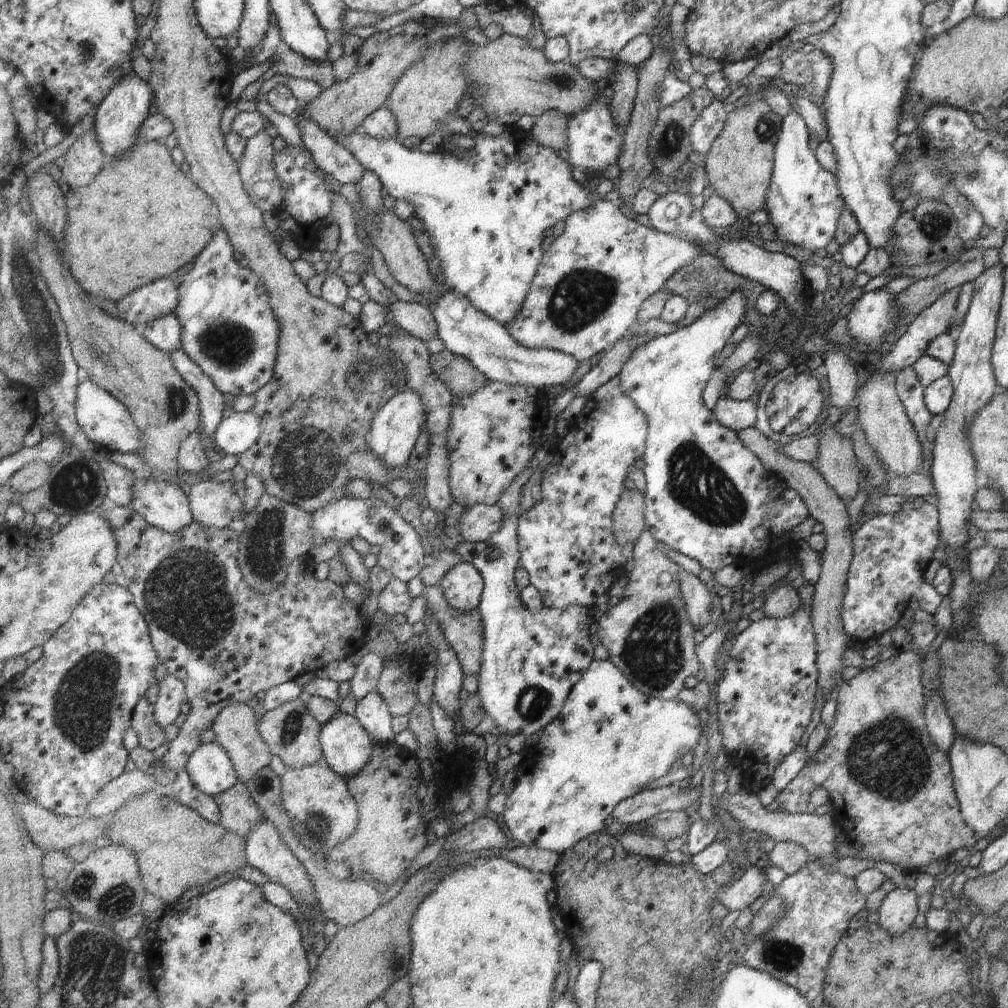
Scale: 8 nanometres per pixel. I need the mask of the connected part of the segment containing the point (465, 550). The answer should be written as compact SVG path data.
M542 456L538 458L538 461L533 461L529 466L527 466L527 470L523 472L523 474L519 474L519 478L509 486L509 490L501 496L501 500L499 500L498 504L503 508L503 514L505 514L505 522L503 522L503 526L501 526L501 530L494 534L489 540L485 542L479 543L457 543L454 550L462 556L463 562L473 563L481 572L482 576L485 580L485 592L483 593L483 600L481 600L481 606L479 606L480 611L483 616L483 624L485 624L485 644L483 644L483 656L481 656L481 674L477 677L478 680L478 691L479 698L481 698L481 702L483 702L483 708L487 712L487 715L490 715L493 720L495 720L495 724L499 726L499 730L503 732L503 734L519 734L522 733L525 736L533 736L533 734L537 734L537 732L542 732L542 730L551 724L555 719L559 718L563 707L569 698L571 690L575 684L582 679L582 675L585 675L589 670L591 663L594 662L594 651L596 647L593 648L591 645L591 626L593 626L594 618L592 616L592 612L590 607L584 607L581 605L574 605L569 608L555 608L555 607L545 607L539 614L533 614L526 607L523 602L522 596L520 595L521 591L518 589L518 584L516 583L516 571L518 566L520 565L521 560L521 549L519 548L519 518L521 516L521 490L525 488L525 484L529 482L529 478L533 476L533 472L535 472L535 468L539 465L539 461L542 459Z

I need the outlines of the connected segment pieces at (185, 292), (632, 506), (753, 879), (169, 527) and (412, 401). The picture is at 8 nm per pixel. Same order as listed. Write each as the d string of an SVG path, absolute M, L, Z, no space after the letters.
M225 229L215 230L211 242L183 277L179 288L179 306L174 313L181 323L182 348L211 378L221 394L234 397L254 395L274 378L281 324L271 308L271 298L265 284L253 270L239 265L237 251Z
M635 488L625 491L613 514L615 540L619 544L633 544L648 528L645 520L645 497Z
M764 863L749 865L737 881L723 889L723 893L719 895L719 903L728 911L743 910L761 896L761 888L767 881Z
M138 472L133 490L135 494L129 508L141 514L151 526L179 534L194 521L188 494L175 482L157 482Z
M405 388L402 393L396 394L377 412L371 430L367 434L367 444L371 451L375 452L385 466L389 468L389 472L399 470L403 466L409 464L411 452L417 444L417 440L421 437L421 428L426 425L427 412L425 412L425 404L423 398L419 396L419 392Z

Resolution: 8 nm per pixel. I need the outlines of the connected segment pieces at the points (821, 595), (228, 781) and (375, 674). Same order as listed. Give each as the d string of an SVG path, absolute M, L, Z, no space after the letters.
M744 429L735 432L735 436L742 441L758 459L761 464L782 480L787 487L795 491L805 503L808 516L819 522L823 527L825 547L821 553L821 564L818 580L814 584L814 593L810 606L810 620L815 636L815 655L816 655L816 671L817 671L817 702L815 706L822 704L834 694L837 686L841 682L839 674L843 669L841 662L841 654L847 648L849 636L843 630L841 622L841 602L845 592L845 584L847 578L847 570L851 562L851 535L852 528L849 525L848 515L845 512L845 505L841 499L835 494L832 488L829 488L821 475L812 464L805 462L797 462L787 458L781 450L779 444L767 439L759 431L754 429Z
M216 741L203 743L186 766L189 778L208 795L221 794L239 783L230 753Z
M368 653L360 660L350 682L350 693L357 701L376 692L384 666L384 657L377 653Z

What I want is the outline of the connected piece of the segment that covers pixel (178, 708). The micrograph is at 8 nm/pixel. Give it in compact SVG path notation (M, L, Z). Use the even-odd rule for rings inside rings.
M167 674L167 678L159 682L159 700L155 704L155 718L161 728L171 726L181 712L186 711L186 683L179 678Z

